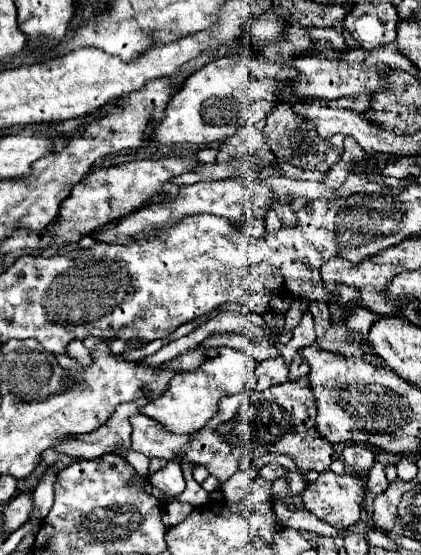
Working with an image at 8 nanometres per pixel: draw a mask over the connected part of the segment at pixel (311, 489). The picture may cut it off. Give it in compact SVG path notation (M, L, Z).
M323 471L319 473L319 479L315 483L307 483L305 491L301 493L301 499L313 515L317 515L321 521L329 523L335 529L349 529L353 527L359 517L361 517L361 503L365 501L365 489L367 489L367 479L357 477L355 473L343 473L335 475L333 471Z

